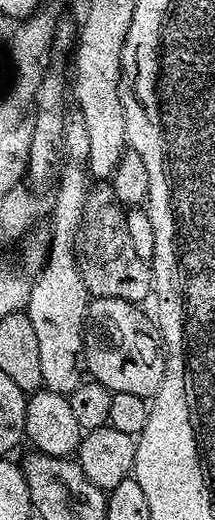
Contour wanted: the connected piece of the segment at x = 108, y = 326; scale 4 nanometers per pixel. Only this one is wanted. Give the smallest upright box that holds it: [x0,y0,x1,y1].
[82,298,164,398]

